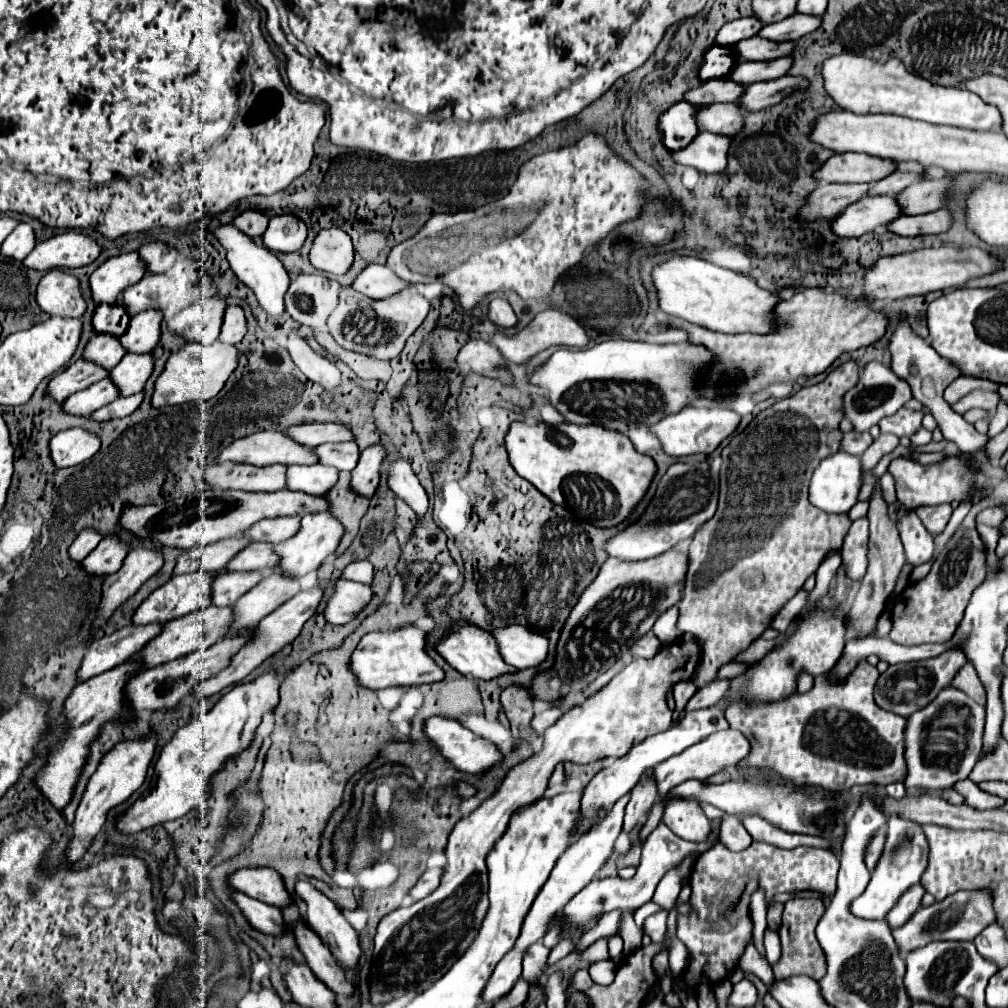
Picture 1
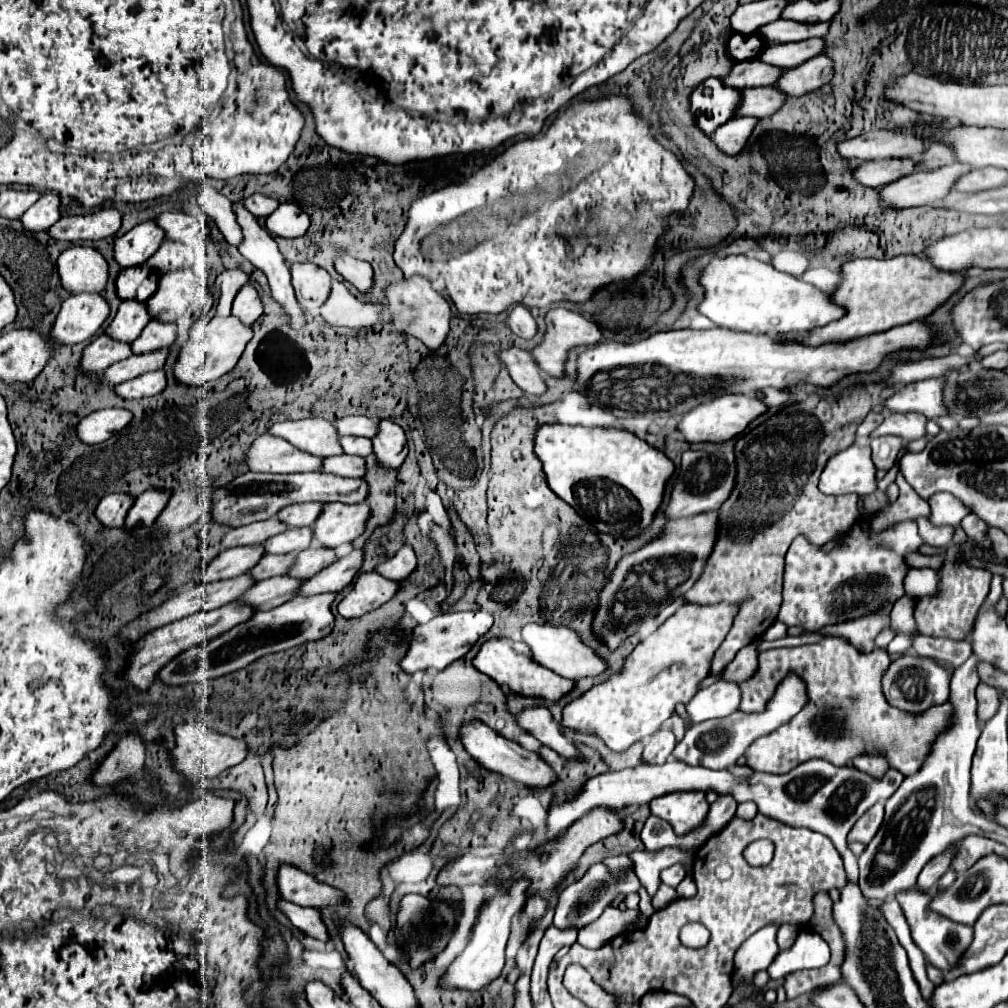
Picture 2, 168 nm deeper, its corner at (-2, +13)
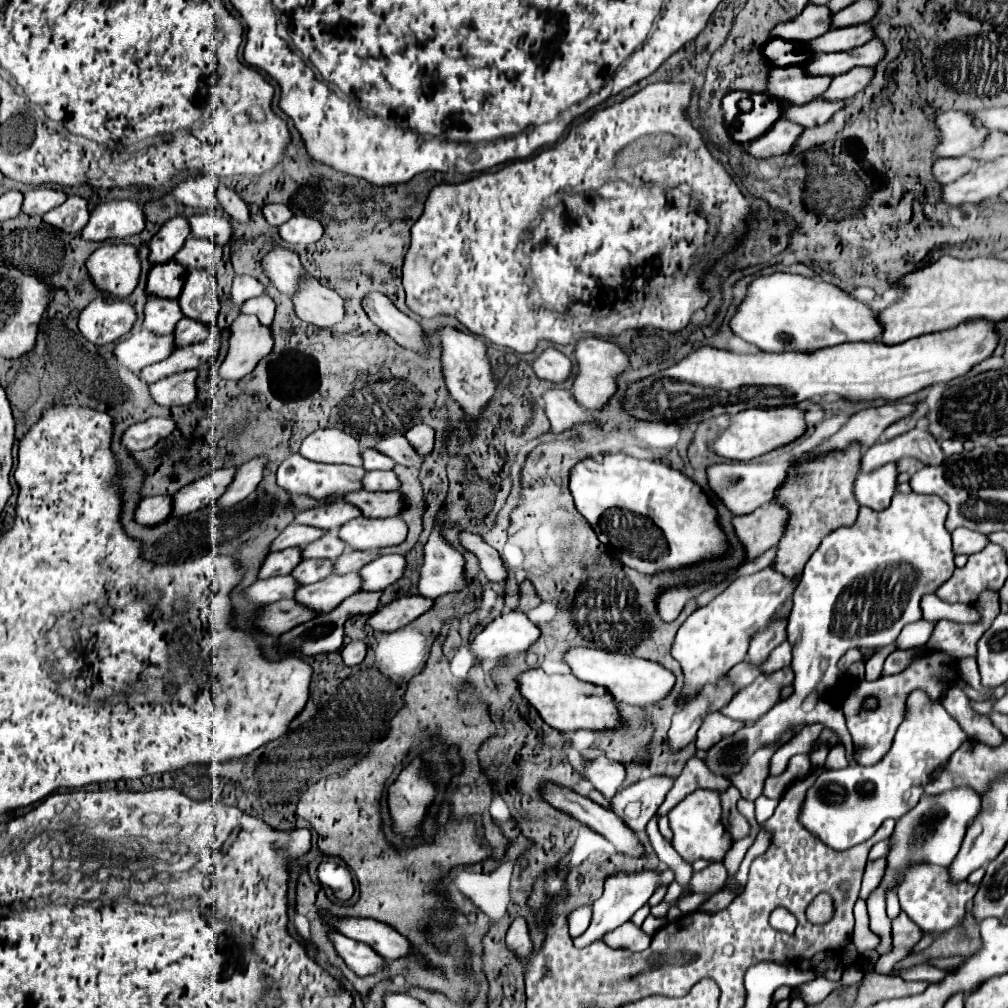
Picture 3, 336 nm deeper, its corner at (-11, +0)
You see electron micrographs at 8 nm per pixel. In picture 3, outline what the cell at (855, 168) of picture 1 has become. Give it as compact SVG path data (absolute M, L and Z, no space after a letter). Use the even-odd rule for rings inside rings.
M944 112L936 116L934 126L942 132L940 142L932 150L936 158L952 158L964 154L974 158L974 148L978 148L988 134L986 128L976 128L966 112Z

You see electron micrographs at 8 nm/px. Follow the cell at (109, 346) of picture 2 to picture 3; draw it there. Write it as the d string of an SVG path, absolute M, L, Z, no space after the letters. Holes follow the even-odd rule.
M140 330L118 342L114 346L114 356L124 368L140 372L140 368L164 360L164 348L160 348L160 336Z

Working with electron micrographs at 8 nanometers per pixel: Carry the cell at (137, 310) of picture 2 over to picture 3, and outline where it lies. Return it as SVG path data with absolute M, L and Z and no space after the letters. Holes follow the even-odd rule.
M150 298L144 308L144 328L156 334L172 334L176 322L182 318L176 300Z

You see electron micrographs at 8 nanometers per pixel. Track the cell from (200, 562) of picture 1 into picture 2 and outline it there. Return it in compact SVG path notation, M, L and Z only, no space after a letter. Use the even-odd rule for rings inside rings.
M271 517L267 521L231 529L223 539L223 547L231 549L231 547L239 547L239 545L259 545L259 543L271 539L273 535L283 533L285 529L287 529L287 525L283 521L279 521L277 517Z

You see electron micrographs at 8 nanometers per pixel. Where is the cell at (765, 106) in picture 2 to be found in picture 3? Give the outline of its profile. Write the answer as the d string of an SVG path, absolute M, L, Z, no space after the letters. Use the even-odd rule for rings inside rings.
M812 100L808 104L786 104L782 106L782 118L792 120L804 128L818 126L830 120L830 116L840 110L844 102L828 102L828 100Z

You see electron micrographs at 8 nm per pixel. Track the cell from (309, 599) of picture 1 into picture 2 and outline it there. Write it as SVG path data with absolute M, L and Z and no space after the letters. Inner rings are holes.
M363 549L351 551L347 557L337 559L331 567L325 567L323 571L319 571L311 579L307 579L303 583L303 587L299 589L299 595L307 597L307 595L341 591L343 587L347 587L355 579L355 575L359 573L359 569L363 565L363 559L365 559Z

